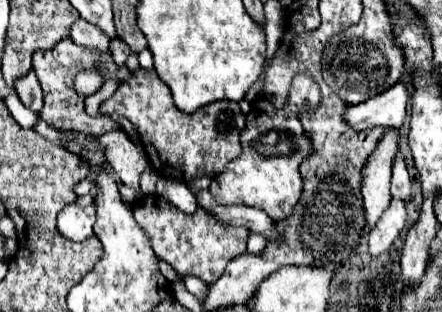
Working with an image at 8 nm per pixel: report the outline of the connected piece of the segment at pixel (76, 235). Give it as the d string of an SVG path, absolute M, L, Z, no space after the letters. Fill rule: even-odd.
M68 205L58 213L58 231L68 237L70 241L84 241L94 235L94 223L96 223L96 205L78 207Z

